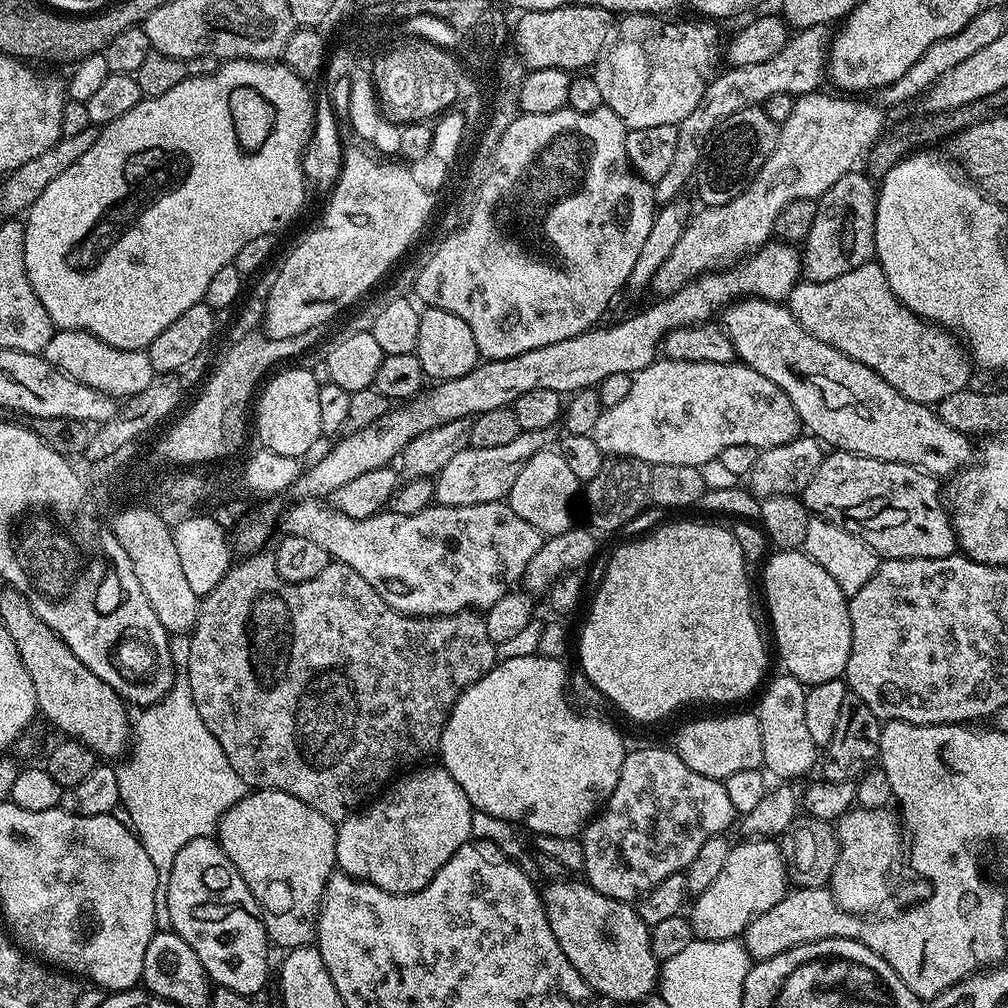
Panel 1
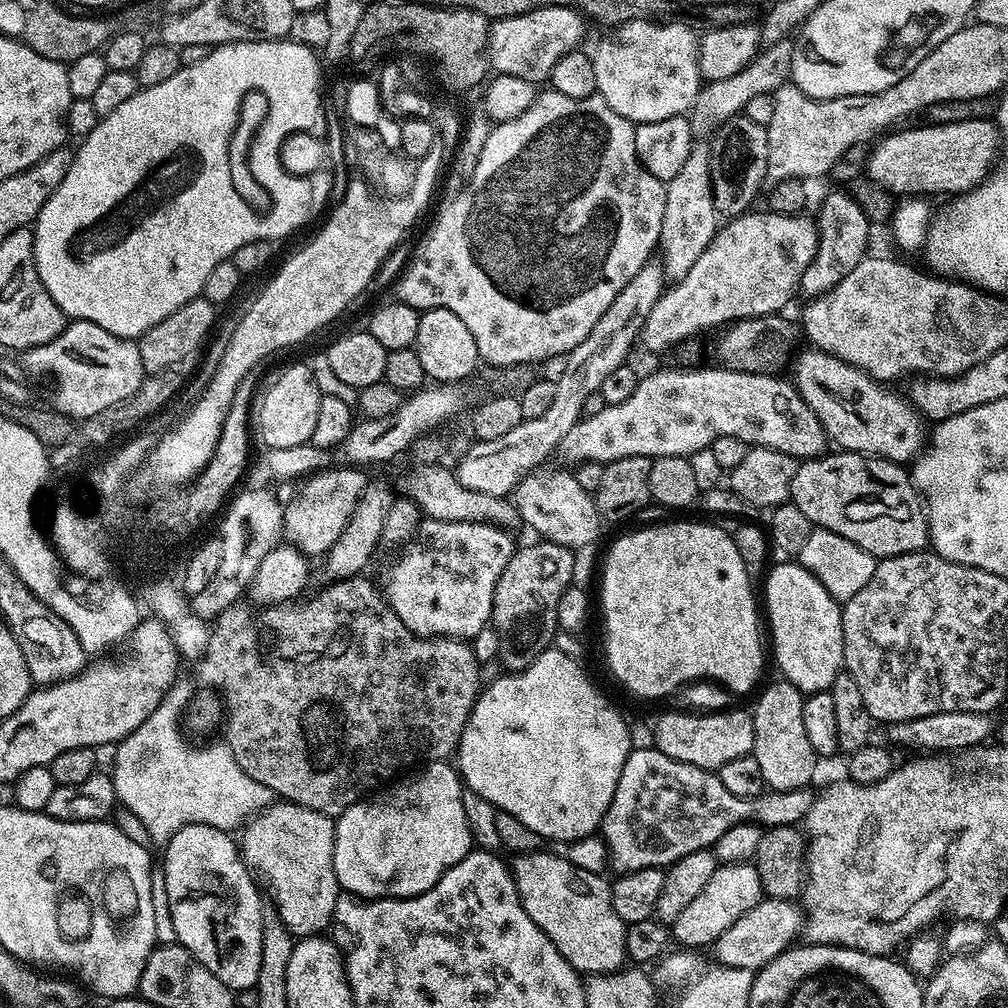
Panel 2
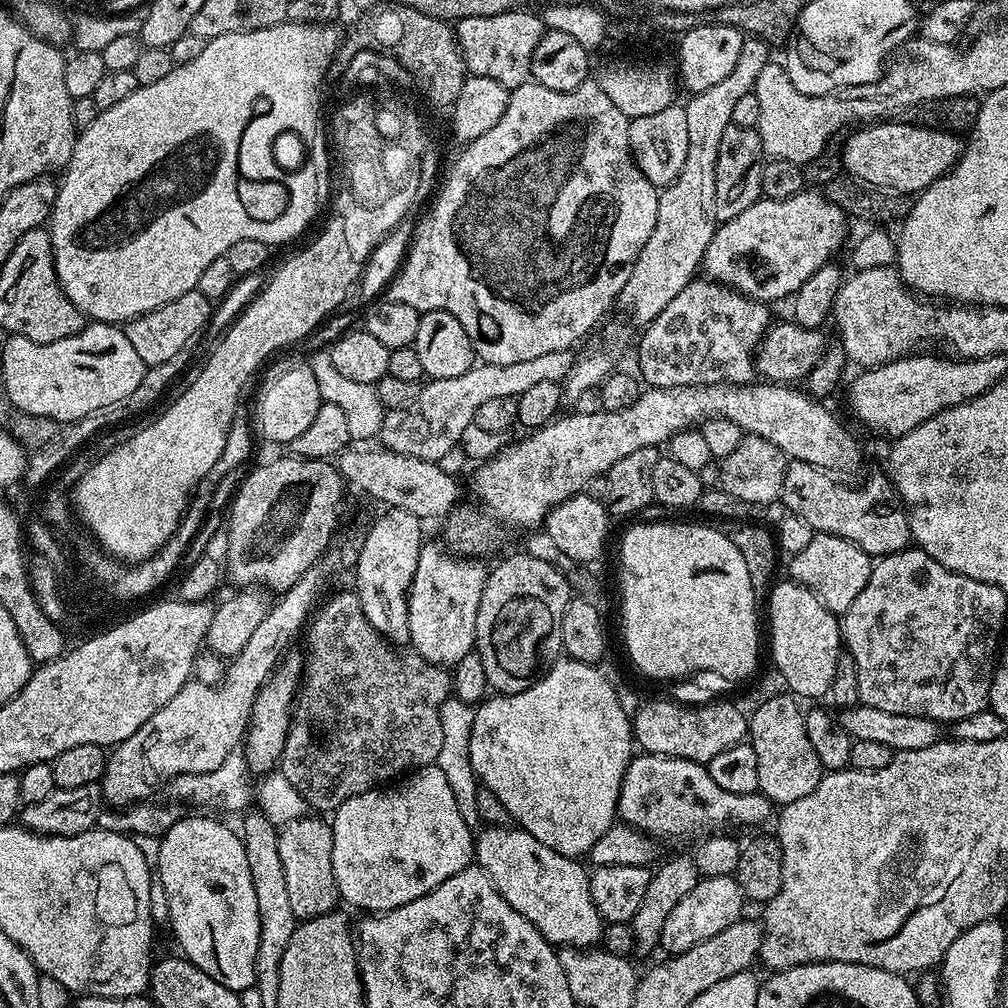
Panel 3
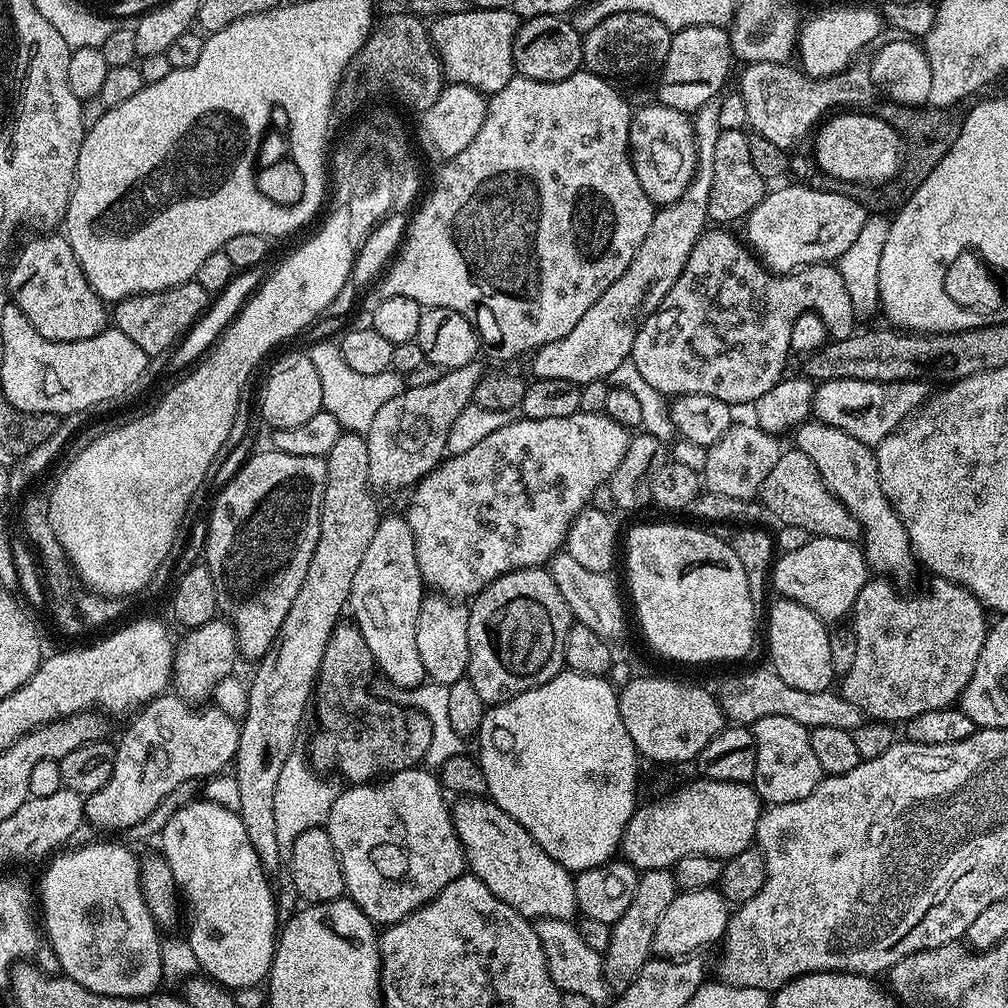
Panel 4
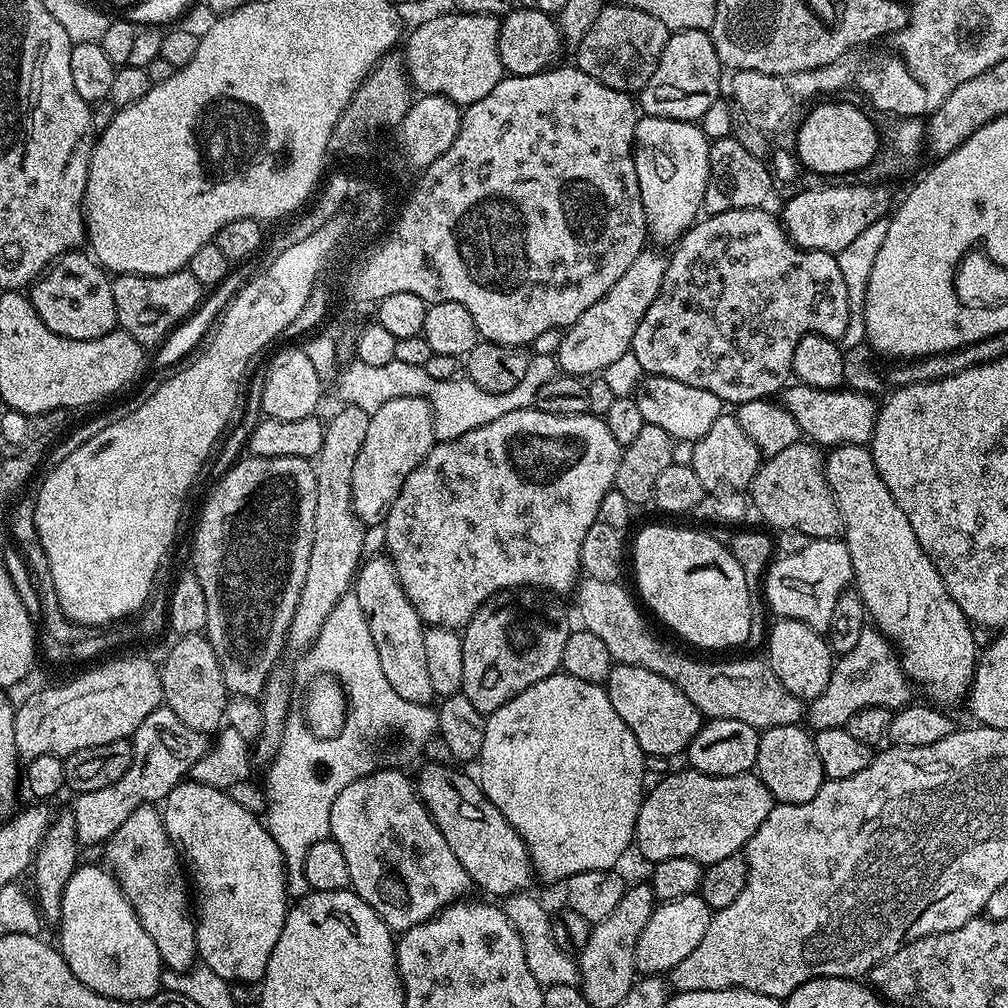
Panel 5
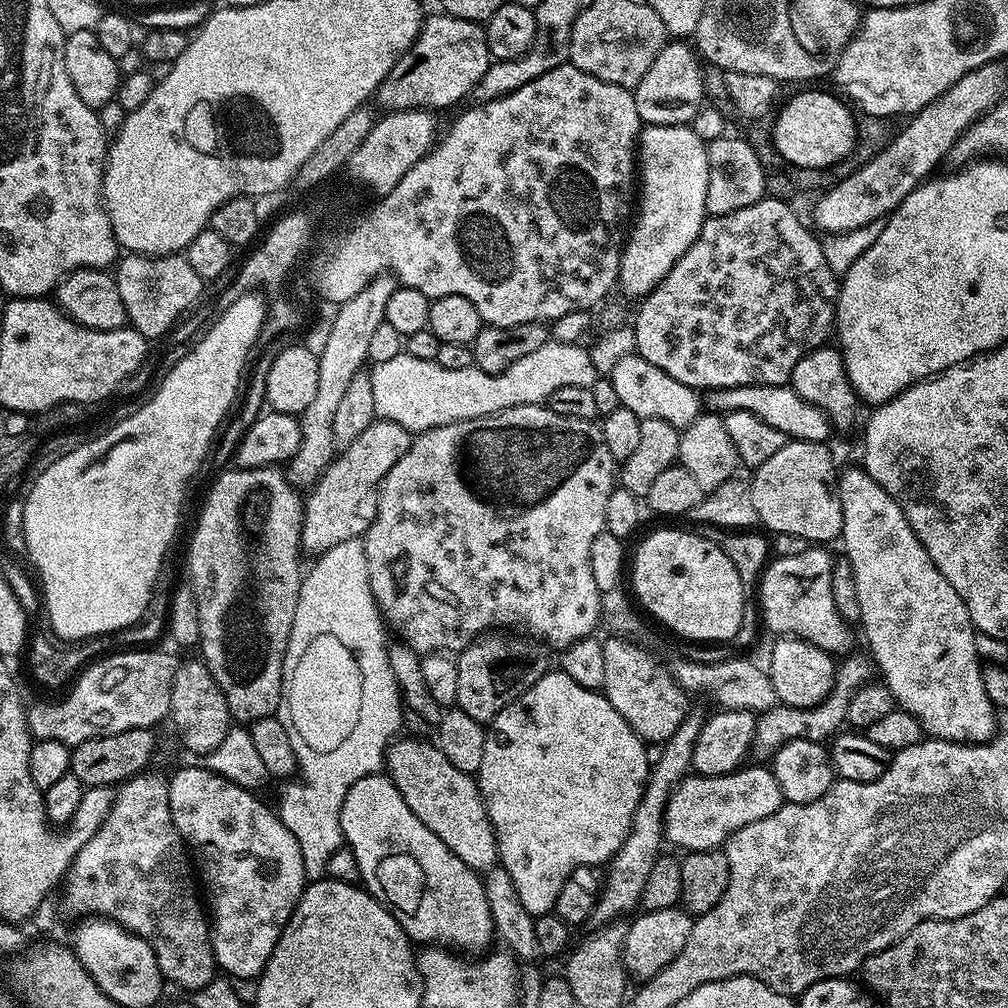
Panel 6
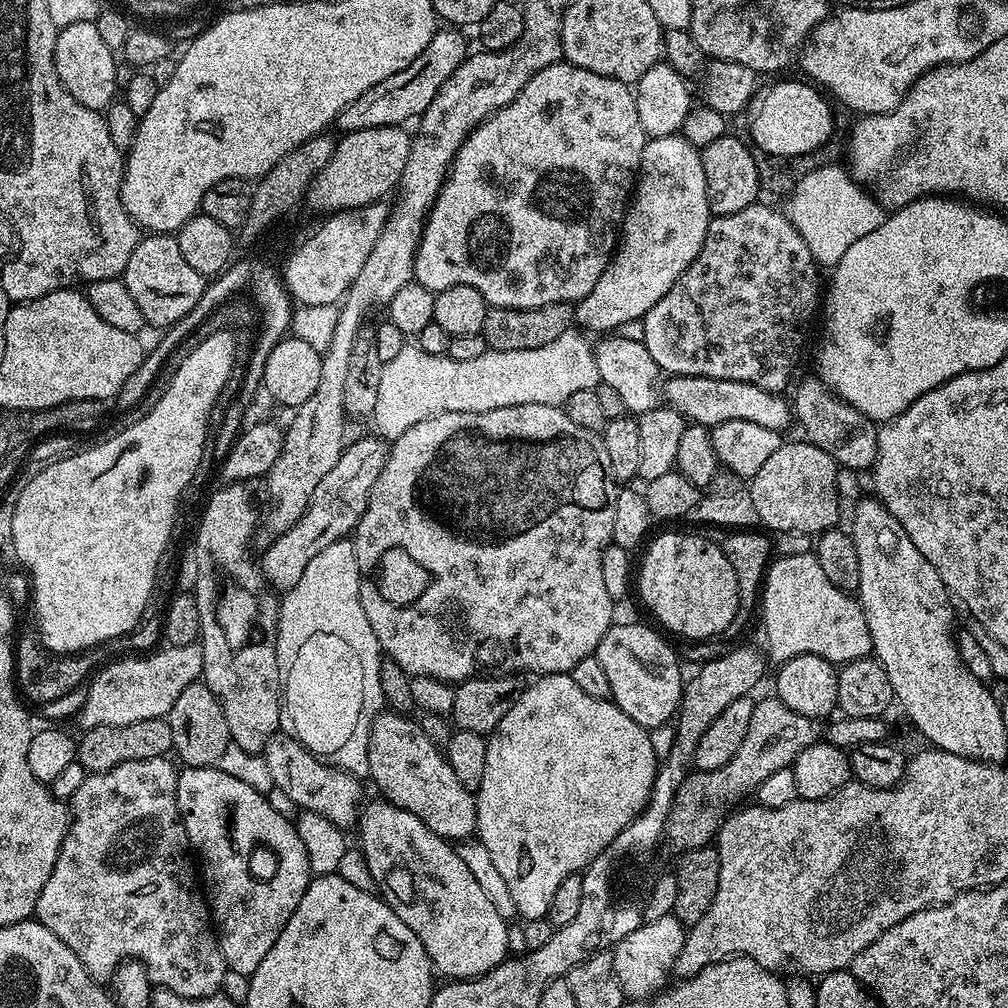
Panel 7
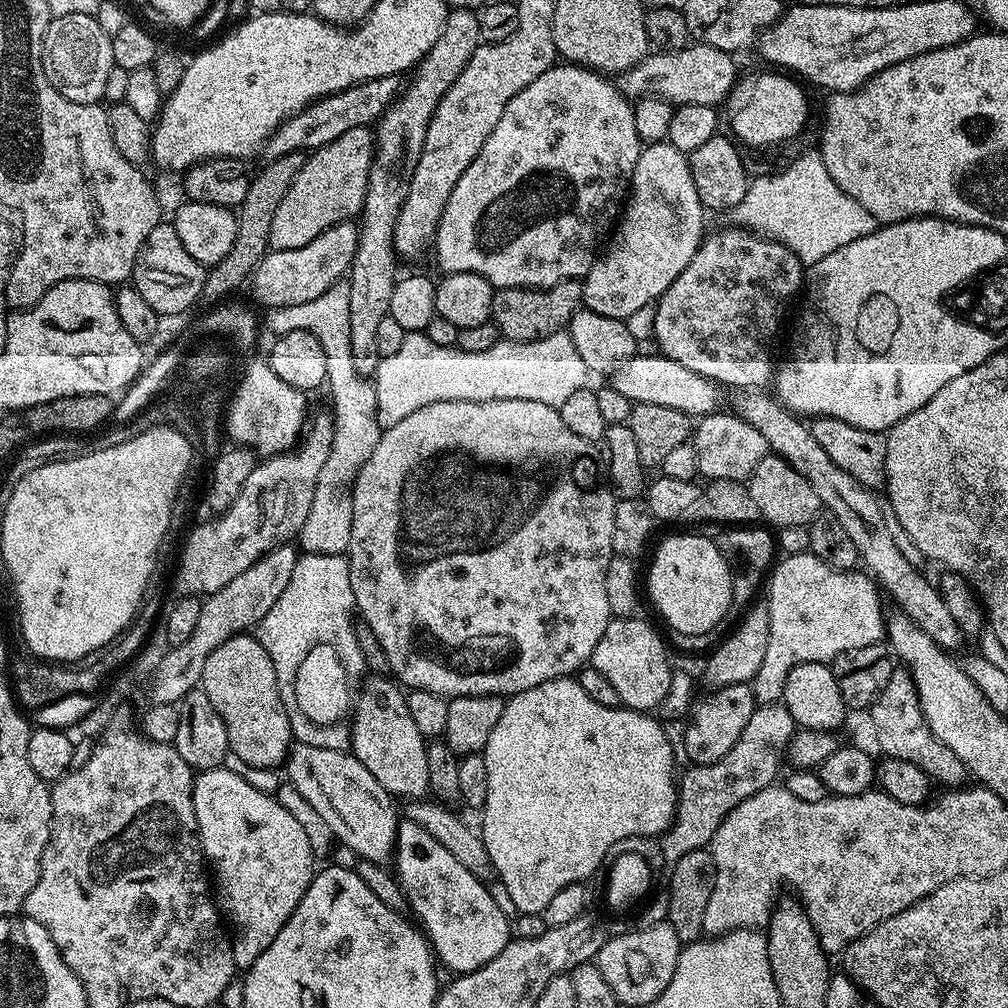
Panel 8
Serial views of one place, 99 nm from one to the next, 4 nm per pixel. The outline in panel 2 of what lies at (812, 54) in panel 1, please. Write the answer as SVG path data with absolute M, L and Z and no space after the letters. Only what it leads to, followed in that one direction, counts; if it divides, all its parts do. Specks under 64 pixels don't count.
M787 39L779 40L777 44L767 45L742 70L738 70L738 74L733 74L730 78L707 81L698 92L690 111L693 133L700 138L704 138L704 135L707 137L709 133L715 133L716 129L727 120L741 115L750 98L767 92L775 93L777 88L789 83L792 49L793 45Z

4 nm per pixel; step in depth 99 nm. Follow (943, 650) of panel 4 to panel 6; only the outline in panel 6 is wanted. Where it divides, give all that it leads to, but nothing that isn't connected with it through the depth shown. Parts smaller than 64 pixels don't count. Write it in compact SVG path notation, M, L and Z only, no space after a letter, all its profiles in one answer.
M848 654L843 657L844 664L842 660L836 669L836 681L832 692L821 704L815 704L813 708L790 708L786 704L777 703L775 708L767 708L757 715L751 751L753 757L757 756L760 759L757 761L771 761L779 748L786 746L786 742L809 740L819 744L831 741L845 727L850 698L854 698L856 691L863 684L869 683L874 676L873 661L867 655L864 655L865 657L856 655Z

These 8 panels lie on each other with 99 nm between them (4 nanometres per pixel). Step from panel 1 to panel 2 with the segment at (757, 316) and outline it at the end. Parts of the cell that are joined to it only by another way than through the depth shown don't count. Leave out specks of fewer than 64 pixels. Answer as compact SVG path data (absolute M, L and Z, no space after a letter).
M809 347L795 357L794 383L800 396L814 410L818 422L822 422L825 437L836 443L837 449L861 452L863 456L880 456L895 464L907 465L926 447L926 421L917 412L912 401L891 392L873 376L867 376L861 368L842 362L829 352Z

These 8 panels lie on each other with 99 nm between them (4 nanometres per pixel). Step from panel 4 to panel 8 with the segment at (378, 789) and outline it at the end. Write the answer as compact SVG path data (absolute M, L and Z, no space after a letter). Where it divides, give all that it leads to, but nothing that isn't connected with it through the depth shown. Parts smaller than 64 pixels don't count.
M401 819L396 830L395 862L394 879L404 893L407 907L412 907L413 914L420 919L419 927L435 959L443 967L445 964L452 974L473 972L486 966L490 958L498 958L498 954L502 954L510 939L509 916L500 909L498 902L494 902L489 885L484 885L485 881L481 877L466 870L466 866L462 866L462 862L458 862L458 858L454 858L454 854L450 854L450 850L446 850L446 846L442 846L438 838L434 838L434 834L426 834L426 830L422 830L422 826L418 826L413 820Z

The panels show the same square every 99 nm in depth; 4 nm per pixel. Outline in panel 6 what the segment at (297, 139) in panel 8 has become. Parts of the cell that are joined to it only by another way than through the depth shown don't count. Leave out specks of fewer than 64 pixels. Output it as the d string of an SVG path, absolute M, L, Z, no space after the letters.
M429 15L420 26L418 38L408 48L390 74L380 83L374 97L388 112L408 112L411 108L437 110L452 108L463 96L471 97L493 58L488 53L484 24L457 16Z

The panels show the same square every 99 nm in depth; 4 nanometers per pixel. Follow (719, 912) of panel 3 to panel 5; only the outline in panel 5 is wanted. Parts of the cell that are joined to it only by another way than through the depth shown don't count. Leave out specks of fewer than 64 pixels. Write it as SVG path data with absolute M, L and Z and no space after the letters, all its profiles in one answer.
M699 894L678 898L677 900L665 900L650 914L650 922L642 934L638 934L638 946L636 947L637 973L654 976L668 974L682 958L687 958L702 942L712 921L713 909Z

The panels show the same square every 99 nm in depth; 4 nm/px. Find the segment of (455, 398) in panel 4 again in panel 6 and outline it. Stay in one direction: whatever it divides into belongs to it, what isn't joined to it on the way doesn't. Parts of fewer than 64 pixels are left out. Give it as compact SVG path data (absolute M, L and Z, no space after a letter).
M377 418L333 459L304 500L300 547L309 557L320 556L338 542L363 537L378 514L380 484L412 441L410 433L396 422Z

